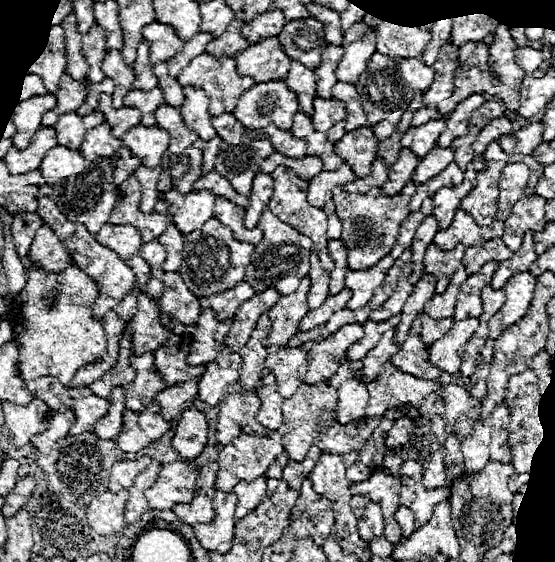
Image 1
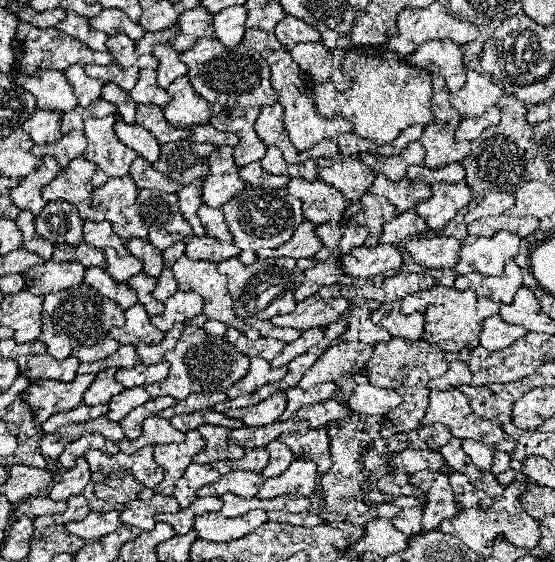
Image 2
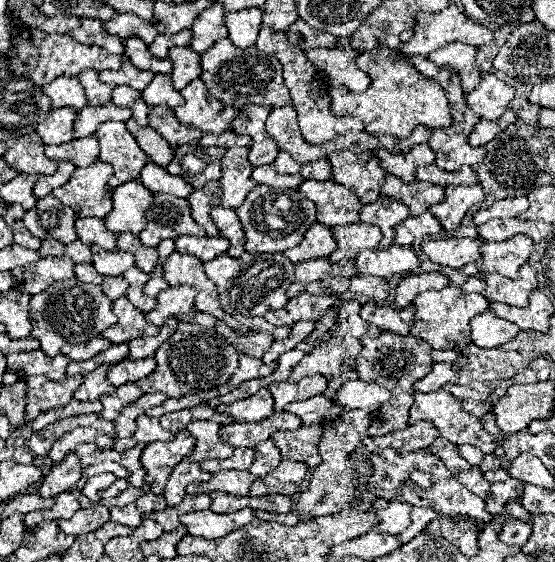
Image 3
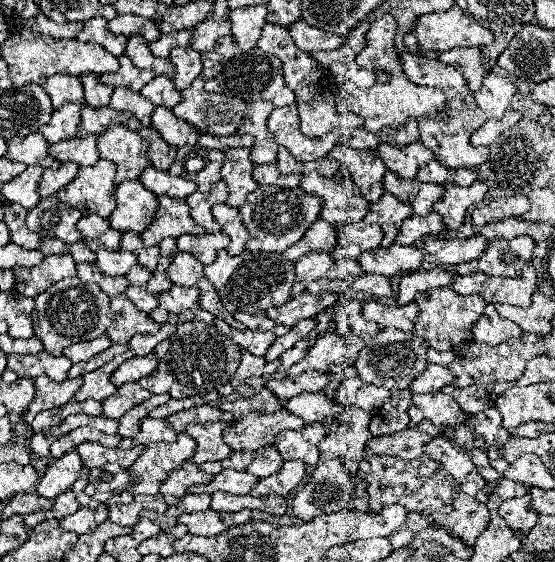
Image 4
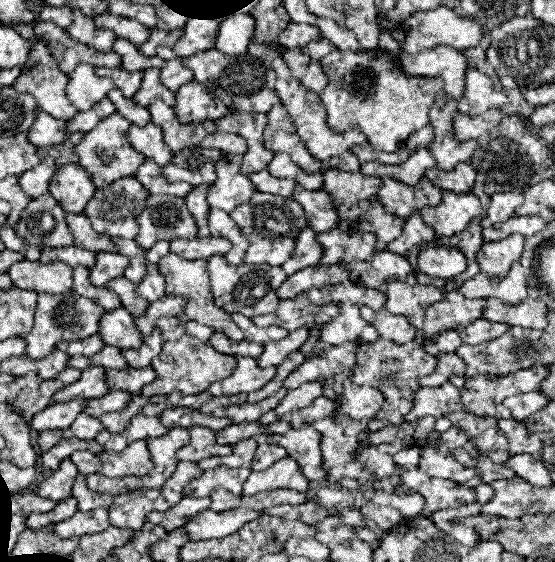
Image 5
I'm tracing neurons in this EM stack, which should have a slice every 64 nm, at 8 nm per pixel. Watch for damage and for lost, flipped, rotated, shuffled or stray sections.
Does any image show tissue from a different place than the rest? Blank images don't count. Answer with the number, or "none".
none

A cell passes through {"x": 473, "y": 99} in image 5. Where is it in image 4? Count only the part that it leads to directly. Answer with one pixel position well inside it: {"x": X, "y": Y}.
{"x": 495, "y": 100}

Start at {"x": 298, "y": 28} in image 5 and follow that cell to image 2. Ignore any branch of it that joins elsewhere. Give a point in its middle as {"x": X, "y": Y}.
{"x": 291, "y": 31}

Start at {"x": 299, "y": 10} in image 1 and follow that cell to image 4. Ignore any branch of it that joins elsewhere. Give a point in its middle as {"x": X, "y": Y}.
{"x": 25, "y": 190}

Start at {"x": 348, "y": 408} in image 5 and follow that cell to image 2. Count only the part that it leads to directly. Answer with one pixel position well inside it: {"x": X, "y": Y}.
{"x": 366, "y": 400}

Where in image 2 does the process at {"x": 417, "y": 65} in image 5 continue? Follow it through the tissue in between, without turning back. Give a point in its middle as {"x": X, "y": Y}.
{"x": 444, "y": 57}

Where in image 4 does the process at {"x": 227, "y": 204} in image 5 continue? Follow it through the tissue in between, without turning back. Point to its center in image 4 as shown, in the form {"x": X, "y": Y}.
{"x": 237, "y": 171}

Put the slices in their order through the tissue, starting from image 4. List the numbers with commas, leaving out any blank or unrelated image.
4, 3, 2, 1, 5

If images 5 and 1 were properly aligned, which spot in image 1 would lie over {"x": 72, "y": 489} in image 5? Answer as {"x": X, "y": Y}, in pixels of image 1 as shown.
{"x": 527, "y": 153}

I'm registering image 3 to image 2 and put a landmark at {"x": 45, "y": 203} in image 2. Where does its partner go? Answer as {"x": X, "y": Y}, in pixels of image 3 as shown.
{"x": 34, "y": 200}

